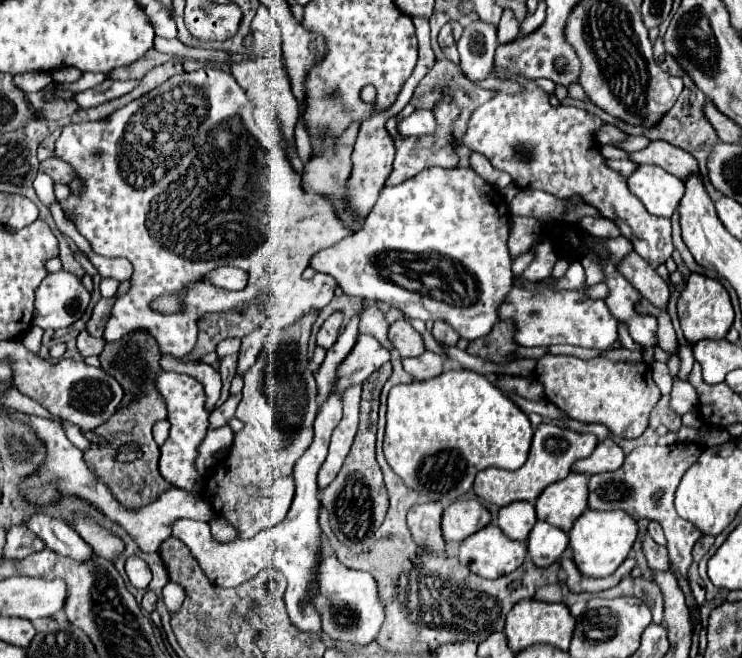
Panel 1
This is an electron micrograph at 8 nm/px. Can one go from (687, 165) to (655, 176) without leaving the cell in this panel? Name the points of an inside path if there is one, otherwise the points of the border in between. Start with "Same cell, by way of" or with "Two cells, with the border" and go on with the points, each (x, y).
Two cells, with the border (638, 166), (646, 164), (659, 166), (665, 169), (665, 171), (668, 171), (671, 175), (675, 175), (675, 177), (684, 180)

